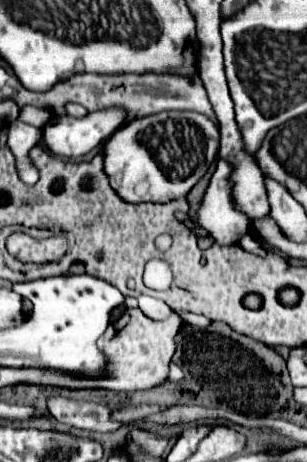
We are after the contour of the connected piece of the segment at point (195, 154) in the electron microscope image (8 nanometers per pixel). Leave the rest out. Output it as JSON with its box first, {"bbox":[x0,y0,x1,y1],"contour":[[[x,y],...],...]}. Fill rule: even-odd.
{"bbox":[104,110,220,204],"contour":[[[168,110],[156,116],[144,116],[132,120],[128,126],[118,130],[104,146],[104,170],[110,176],[112,188],[132,204],[138,202],[168,202],[190,192],[190,188],[204,176],[212,164],[220,146],[220,132],[204,114],[188,110]]]}

